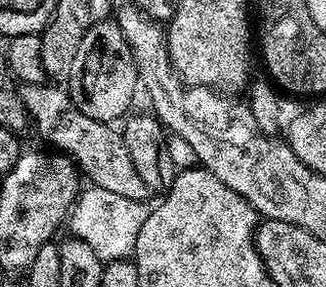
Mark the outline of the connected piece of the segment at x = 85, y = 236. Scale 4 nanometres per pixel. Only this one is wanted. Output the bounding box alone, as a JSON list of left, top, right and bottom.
[67,185,150,262]

